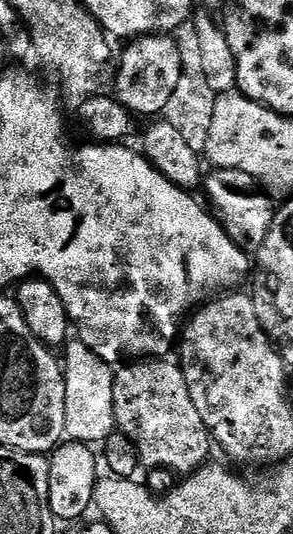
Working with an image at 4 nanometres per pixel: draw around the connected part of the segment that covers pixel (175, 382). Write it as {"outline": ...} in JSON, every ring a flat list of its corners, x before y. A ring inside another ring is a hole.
{"outline":[[142,359,137,363,123,364,115,372,111,397,114,404,114,423,117,432,123,433,134,444,139,462,147,470,164,468,175,475,189,475,207,464,209,457,206,456,209,455,210,449,212,450,212,438,200,419,200,411,192,407,192,397,188,395,188,383,181,368,173,360,171,361]]}

